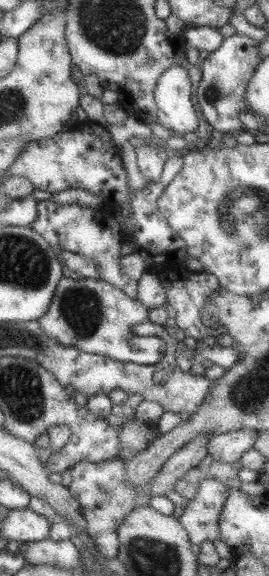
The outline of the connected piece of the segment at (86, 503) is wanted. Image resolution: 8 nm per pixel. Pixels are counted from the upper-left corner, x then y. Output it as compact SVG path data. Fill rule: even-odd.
M121 458L100 463L89 461L74 463L71 468L72 482L69 486L71 495L79 500L87 522L87 533L99 554L113 559L119 553L119 526L135 508L137 486L131 486L125 476L125 462Z

